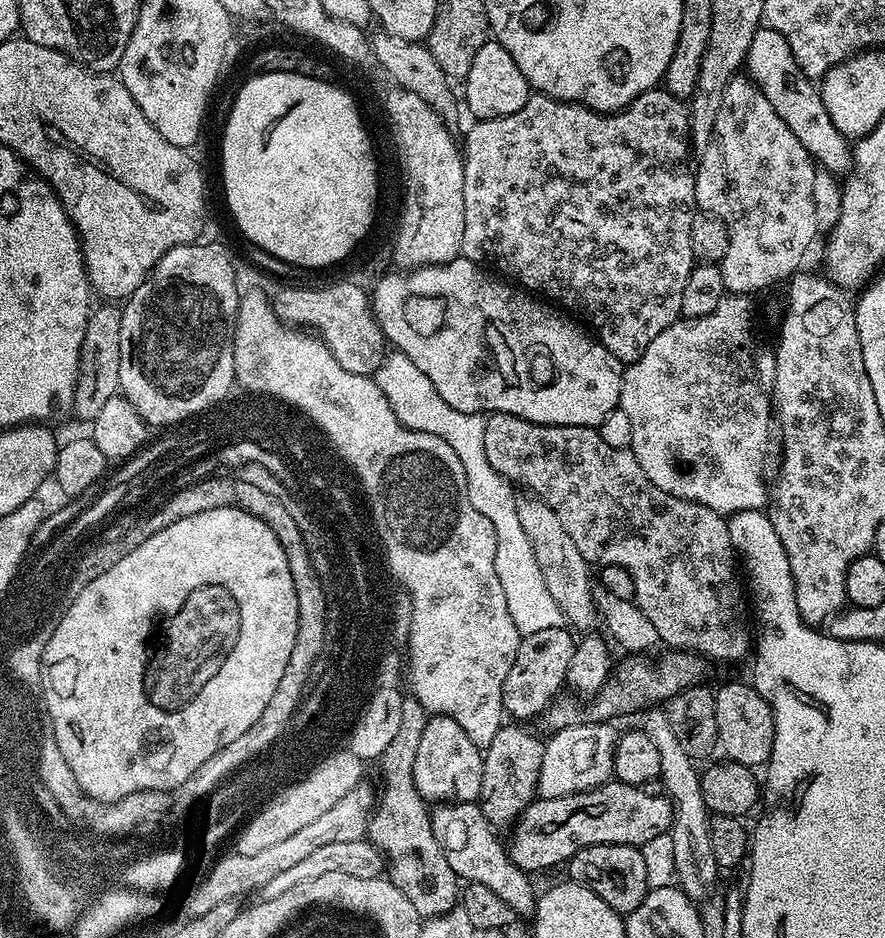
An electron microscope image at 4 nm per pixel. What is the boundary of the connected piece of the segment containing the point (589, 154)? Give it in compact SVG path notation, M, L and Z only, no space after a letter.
M657 86L651 88L648 92L643 92L641 96L634 98L634 102L630 102L625 108L620 109L619 112L595 112L593 108L588 108L584 104L569 102L567 100L556 100L552 96L545 96L543 94L532 94L529 95L526 106L522 106L522 110L518 110L514 114L503 116L502 118L494 118L493 120L476 120L473 125L473 128L468 132L468 141L463 141L462 144L462 155L464 158L462 202L466 206L466 214L464 215L466 218L466 230L462 230L462 246L460 247L463 259L472 260L478 265L483 265L485 263L484 260L489 260L497 268L497 270L495 269L497 273L505 272L505 274L500 274L503 274L505 277L513 276L513 278L508 278L515 281L521 289L527 290L532 294L539 294L541 297L549 296L549 298L544 298L547 298L549 301L557 300L558 303L565 304L565 306L560 306L567 309L569 313L577 314L576 312L581 312L592 323L593 329L591 328L591 331L595 333L600 343L606 346L606 350L610 350L610 354L614 354L614 358L620 360L621 365L627 366L634 363L638 358L642 358L646 346L650 346L650 342L654 342L654 338L658 338L658 334L662 334L662 330L666 330L671 324L675 324L677 320L681 319L682 290L685 289L686 280L690 278L694 267L694 257L692 255L692 247L690 246L690 230L692 229L692 218L696 215L698 209L696 207L696 178L693 169L691 167L688 169L688 156L690 157L688 104L681 97L670 94L667 88L663 86Z

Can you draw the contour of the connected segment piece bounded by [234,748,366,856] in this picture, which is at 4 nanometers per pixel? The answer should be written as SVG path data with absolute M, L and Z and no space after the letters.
M344 748L344 750L336 751L331 751L320 758L322 766L306 782L302 782L300 786L280 790L280 798L268 806L264 816L260 816L252 826L244 826L241 829L242 834L234 846L237 853L246 856L253 855L261 849L285 840L323 815L331 806L338 804L338 801L350 791L359 787L359 781L366 768L365 763L354 755L351 749Z

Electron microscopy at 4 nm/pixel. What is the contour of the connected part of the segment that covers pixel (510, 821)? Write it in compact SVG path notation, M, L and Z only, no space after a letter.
M508 722L497 730L487 748L483 749L482 790L478 803L482 814L486 814L486 818L497 829L515 825L520 814L537 799L544 746L545 741L539 740L528 726L520 722Z

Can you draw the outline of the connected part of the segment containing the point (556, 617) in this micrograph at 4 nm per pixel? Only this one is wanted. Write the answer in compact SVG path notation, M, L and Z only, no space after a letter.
M395 350L389 351L380 364L380 369L375 372L374 379L376 384L386 394L386 402L394 410L394 414L410 430L419 432L429 432L435 436L442 437L446 442L450 442L450 447L454 449L454 454L458 454L458 459L462 461L462 470L466 470L466 494L469 502L478 510L478 514L486 514L490 518L490 526L494 526L496 535L496 549L494 550L494 570L498 570L498 582L502 582L502 594L506 594L506 607L510 609L510 618L514 618L514 626L518 626L521 637L534 634L538 630L550 630L551 628L561 627L565 623L562 610L558 602L550 595L550 590L546 590L546 582L542 582L542 570L538 570L538 562L532 553L530 538L522 530L522 526L516 517L517 497L512 496L513 485L505 476L498 474L494 466L490 466L490 458L486 458L486 446L484 445L484 422L483 415L474 412L463 412L456 410L454 406L446 403L434 390L434 382L406 358L406 354Z

